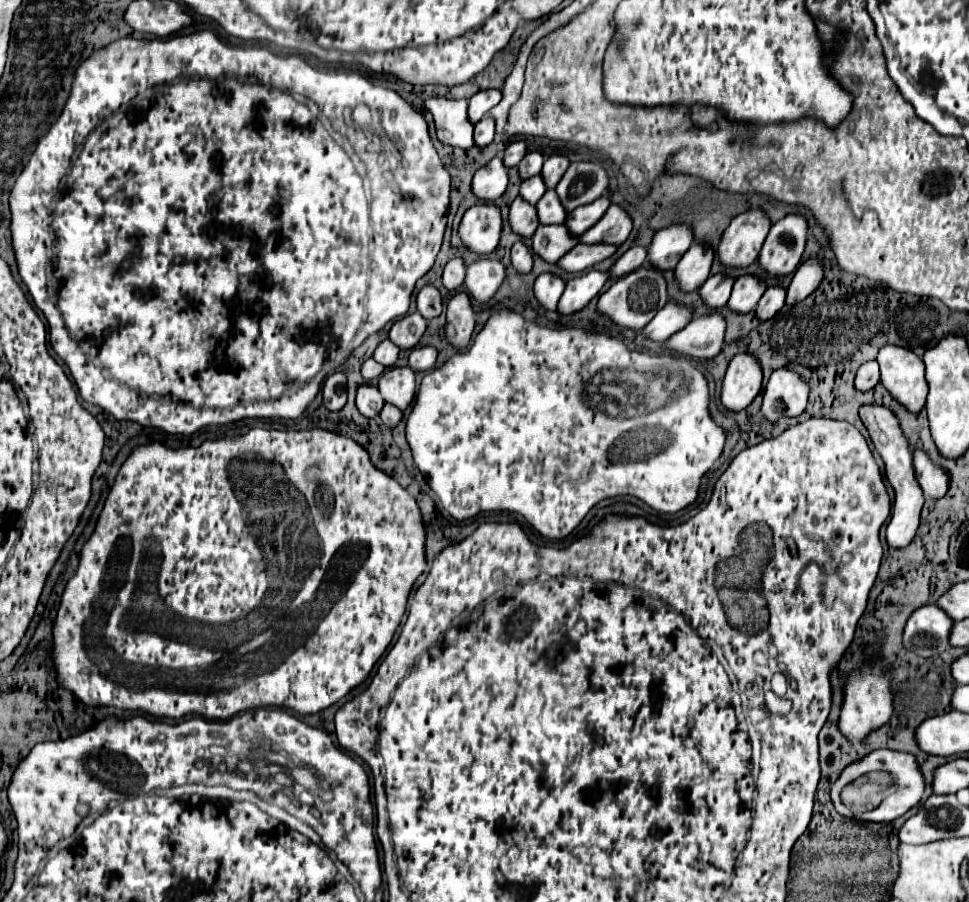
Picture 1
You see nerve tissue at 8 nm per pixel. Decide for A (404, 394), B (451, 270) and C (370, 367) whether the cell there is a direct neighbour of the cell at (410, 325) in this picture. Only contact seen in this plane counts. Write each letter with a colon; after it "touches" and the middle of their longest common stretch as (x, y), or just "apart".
A: apart
B: apart
C: apart

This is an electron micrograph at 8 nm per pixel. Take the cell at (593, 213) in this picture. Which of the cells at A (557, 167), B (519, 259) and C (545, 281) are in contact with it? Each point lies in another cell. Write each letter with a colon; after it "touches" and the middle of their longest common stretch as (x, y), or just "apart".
A: apart
B: apart
C: apart

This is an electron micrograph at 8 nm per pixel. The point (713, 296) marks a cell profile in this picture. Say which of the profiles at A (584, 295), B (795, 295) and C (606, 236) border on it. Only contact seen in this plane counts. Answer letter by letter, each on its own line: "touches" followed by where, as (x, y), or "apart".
A: apart
B: apart
C: apart

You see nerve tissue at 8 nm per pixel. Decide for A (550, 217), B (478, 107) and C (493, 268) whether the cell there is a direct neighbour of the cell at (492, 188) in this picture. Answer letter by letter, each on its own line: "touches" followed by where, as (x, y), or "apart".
A: apart
B: apart
C: apart

